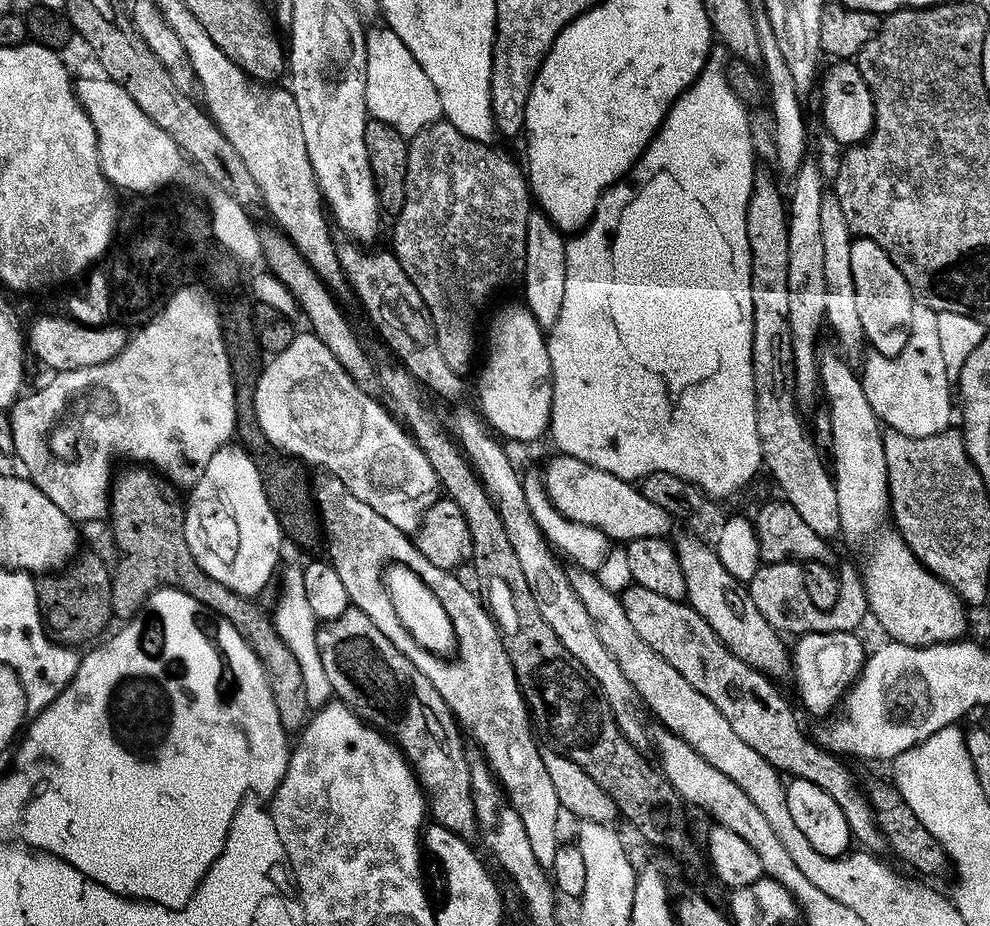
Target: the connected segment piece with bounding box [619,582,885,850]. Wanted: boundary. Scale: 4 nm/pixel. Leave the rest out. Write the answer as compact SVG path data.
M635 582L629 583L628 587L619 593L619 597L626 610L626 618L630 618L630 623L634 625L634 631L641 636L642 642L646 642L650 650L666 658L666 662L670 662L670 666L674 666L674 670L678 670L678 674L682 674L682 678L686 678L686 682L690 682L690 686L694 686L698 694L710 698L710 702L718 706L718 711L726 718L726 722L730 722L732 729L738 733L738 738L746 742L746 746L754 746L754 750L758 750L758 754L762 754L762 758L766 758L766 762L770 762L781 773L789 772L789 777L809 780L814 782L814 786L822 786L822 790L826 790L826 794L830 794L830 798L838 802L842 814L846 814L852 840L860 843L857 845L868 850L885 847L884 836L880 832L877 817L862 784L860 788L859 782L855 780L847 766L840 762L839 755L833 754L827 747L819 748L818 745L804 740L803 734L796 729L796 716L792 713L791 706L780 697L779 690L772 685L775 683L765 673L752 668L746 662L742 662L742 658L735 656L721 642L718 634L714 634L706 618L702 618L702 614L698 614L686 602L662 598L662 594L654 594L654 590L646 590L646 586Z

